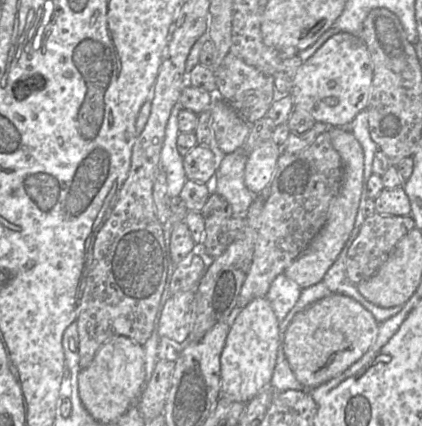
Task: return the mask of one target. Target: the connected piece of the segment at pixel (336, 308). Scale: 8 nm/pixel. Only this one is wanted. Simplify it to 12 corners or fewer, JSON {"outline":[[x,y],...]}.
{"outline":[[332,293],[297,313],[281,341],[306,388],[340,375],[379,323]]}

